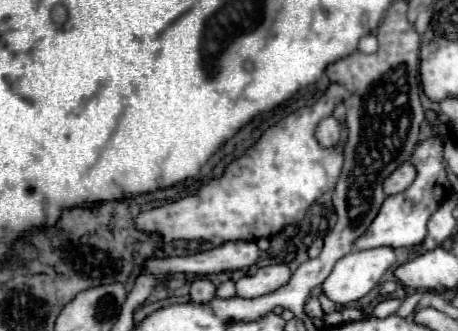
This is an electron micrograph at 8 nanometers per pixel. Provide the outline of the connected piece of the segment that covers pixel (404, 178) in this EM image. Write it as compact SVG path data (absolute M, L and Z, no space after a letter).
M404 162L384 180L384 194L392 196L404 192L414 182L414 178L416 178L416 168L410 162Z

